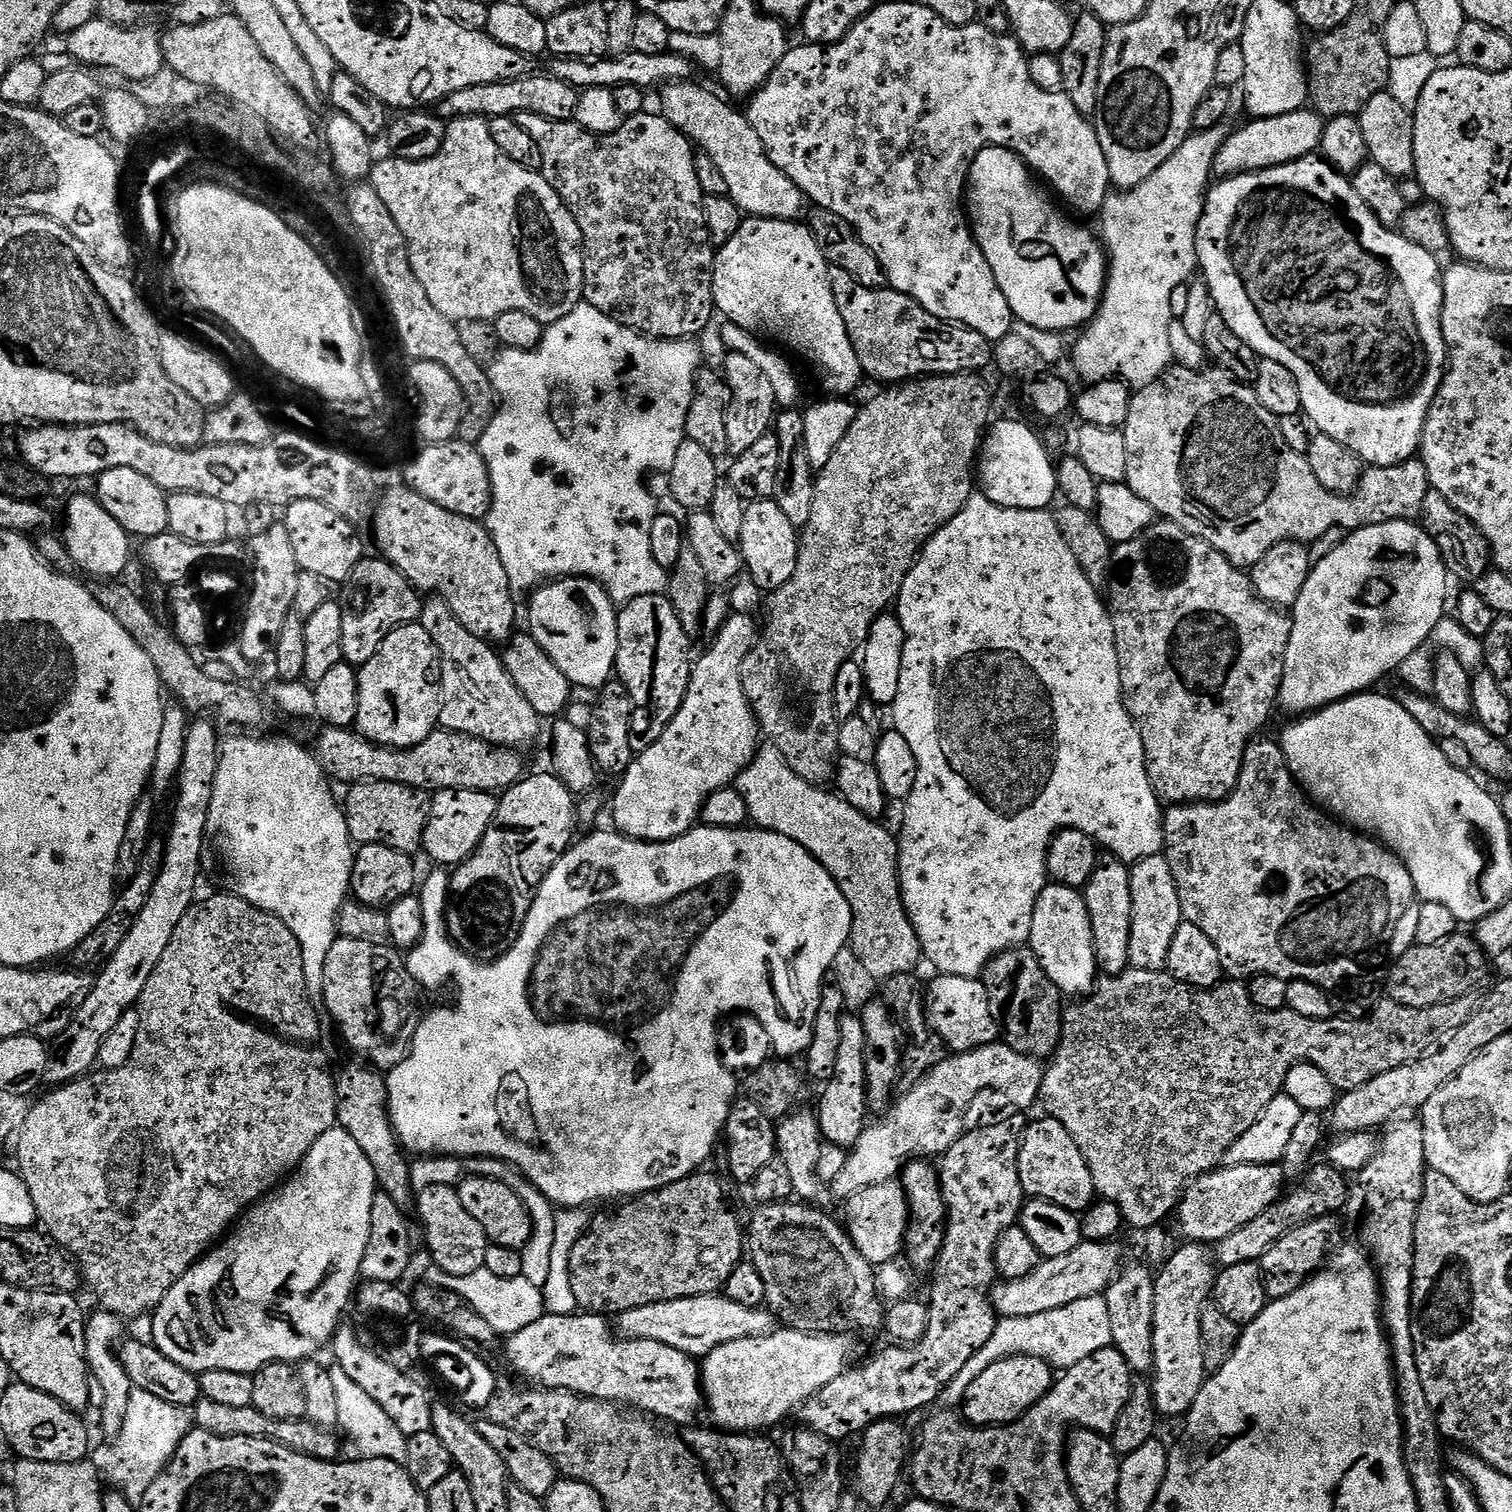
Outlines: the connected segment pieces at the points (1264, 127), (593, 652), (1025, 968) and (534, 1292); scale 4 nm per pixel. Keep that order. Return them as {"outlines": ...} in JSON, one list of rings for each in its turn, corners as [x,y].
{"outlines":[[[[1308,108],[1286,115],[1259,117],[1248,123],[1238,132],[1225,137],[1213,164],[1213,173],[1217,177],[1260,171],[1313,155],[1319,149],[1325,126],[1323,117]]],[[[569,576],[535,589],[530,599],[527,631],[573,685],[595,689],[605,679],[604,672],[616,667],[618,608],[607,590],[596,580]]],[[[1009,950],[1002,956],[996,957],[982,973],[985,984],[995,985],[995,980],[1012,980],[1012,993],[1008,996],[1008,1009],[1002,1012],[1002,1032],[1006,1043],[1014,1052],[1031,1056],[1041,1062],[1047,1061],[1056,1055],[1056,1047],[1060,1045],[1060,1029],[1062,1027],[1062,1014],[1060,1008],[1061,989],[1044,973],[1044,967],[1039,960],[1028,950]]],[[[539,1231],[532,1233],[532,1238],[525,1245],[522,1252],[524,1275],[513,1280],[496,1276],[450,1276],[447,1277],[446,1284],[451,1291],[457,1292],[465,1305],[484,1320],[489,1329],[501,1332],[504,1338],[510,1337],[518,1330],[530,1326],[539,1316],[545,1315],[544,1296],[540,1293],[540,1288],[529,1278],[546,1278],[549,1276],[555,1262],[550,1257],[552,1254],[552,1242],[554,1234],[552,1231]]]]}

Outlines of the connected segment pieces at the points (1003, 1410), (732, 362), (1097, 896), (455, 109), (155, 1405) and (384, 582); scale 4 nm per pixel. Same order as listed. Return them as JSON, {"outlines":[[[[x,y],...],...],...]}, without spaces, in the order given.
{"outlines":[[[[1007,1356],[995,1362],[966,1391],[962,1403],[962,1416],[969,1424],[977,1428],[989,1425],[1010,1425],[1024,1415],[1039,1400],[1048,1395],[1054,1383],[1054,1368],[1045,1360],[1034,1356]]],[[[734,352],[724,361],[722,368],[723,371],[728,371],[728,384],[726,383],[728,397],[724,409],[726,448],[737,458],[770,432],[772,419],[775,418],[776,412],[778,413],[778,405],[774,398],[774,386],[770,386],[770,378],[762,374],[762,366],[758,366],[754,358],[746,358],[746,354]]],[[[1108,858],[1105,864],[1097,863],[1088,877],[1088,883],[1083,885],[1082,895],[1086,902],[1086,910],[1092,927],[1092,951],[1096,953],[1096,967],[1104,976],[1120,976],[1129,971],[1128,955],[1130,954],[1130,922],[1132,921],[1132,899],[1130,898],[1130,868],[1129,865]]],[[[529,74],[518,80],[500,80],[497,84],[470,86],[466,90],[458,90],[444,97],[438,105],[441,117],[455,118],[457,116],[516,116],[520,112],[533,112],[536,116],[545,116],[548,122],[568,122],[576,115],[576,107],[580,101],[580,92],[564,80],[545,74],[535,76]]],[[[133,1387],[130,1394],[128,1421],[120,1443],[121,1470],[119,1487],[132,1502],[139,1501],[144,1492],[155,1482],[175,1458],[180,1443],[193,1431],[194,1420],[187,1407],[180,1407],[148,1393],[144,1388]]],[[[383,558],[368,559],[361,559],[360,565],[356,567],[352,575],[351,583],[356,584],[357,588],[356,597],[342,607],[342,654],[344,660],[353,666],[370,662],[370,658],[374,658],[374,654],[378,654],[378,646],[382,646],[382,642],[386,642],[386,638],[391,632],[407,624],[417,623],[424,609],[421,593],[397,570],[395,565]]]]}

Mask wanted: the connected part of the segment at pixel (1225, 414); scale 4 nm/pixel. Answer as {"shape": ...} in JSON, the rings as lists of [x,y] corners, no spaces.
{"shape":[[[1165,374],[1156,383],[1148,384],[1145,388],[1139,389],[1128,401],[1128,417],[1124,425],[1122,425],[1122,431],[1126,438],[1126,454],[1128,455],[1126,483],[1130,490],[1134,490],[1134,494],[1138,494],[1138,498],[1142,498],[1142,502],[1146,502],[1154,509],[1157,517],[1163,518],[1165,521],[1172,521],[1184,528],[1190,535],[1207,544],[1213,553],[1223,555],[1237,569],[1251,569],[1275,544],[1288,541],[1313,542],[1321,538],[1322,534],[1326,533],[1326,530],[1331,530],[1335,527],[1355,530],[1381,524],[1382,522],[1394,522],[1395,520],[1415,521],[1423,513],[1425,504],[1429,503],[1430,485],[1428,483],[1428,475],[1426,474],[1426,466],[1423,460],[1419,458],[1413,458],[1407,460],[1405,464],[1395,464],[1389,468],[1369,467],[1361,475],[1360,481],[1356,484],[1356,489],[1350,494],[1327,492],[1318,482],[1318,478],[1314,478],[1313,473],[1311,476],[1304,476],[1300,470],[1292,469],[1290,462],[1280,460],[1278,449],[1276,450],[1276,444],[1278,446],[1277,437],[1274,435],[1272,428],[1270,430],[1264,425],[1265,417],[1259,411],[1256,411],[1257,413],[1252,412],[1250,405],[1243,404],[1242,401],[1235,400],[1232,396],[1223,396],[1220,392],[1212,392],[1211,386],[1196,380],[1200,378],[1197,378],[1195,375],[1172,375]]]}

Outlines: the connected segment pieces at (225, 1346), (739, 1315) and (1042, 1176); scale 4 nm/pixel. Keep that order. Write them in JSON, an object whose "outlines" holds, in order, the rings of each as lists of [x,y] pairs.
{"outlines":[[[[337,1126],[326,1130],[326,1134],[322,1134],[322,1138],[318,1138],[318,1142],[314,1142],[314,1146],[305,1154],[303,1164],[295,1169],[291,1179],[279,1185],[280,1196],[272,1194],[259,1201],[243,1217],[243,1220],[245,1219],[244,1228],[237,1227],[231,1235],[221,1239],[211,1251],[201,1256],[195,1266],[169,1290],[166,1298],[162,1298],[162,1302],[156,1307],[155,1313],[151,1317],[151,1320],[153,1319],[151,1343],[166,1358],[195,1374],[213,1372],[214,1370],[234,1370],[235,1372],[255,1374],[267,1364],[311,1360],[320,1354],[316,1352],[322,1351],[323,1348],[325,1351],[337,1335],[336,1327],[339,1326],[340,1319],[343,1318],[344,1311],[348,1308],[348,1303],[351,1300],[353,1303],[354,1293],[357,1291],[358,1281],[362,1276],[360,1267],[372,1233],[372,1207],[378,1191],[376,1183],[378,1183],[378,1177],[376,1171],[372,1169],[372,1163],[366,1158],[362,1146],[358,1146],[358,1142],[354,1142],[354,1138],[350,1138],[346,1129]]],[[[723,1294],[667,1300],[621,1312],[618,1316],[621,1328],[619,1331],[625,1337],[662,1342],[666,1346],[674,1346],[674,1350],[682,1350],[693,1358],[709,1356],[720,1344],[765,1335],[773,1327],[771,1319],[773,1320],[773,1317],[767,1311],[738,1306],[738,1302],[728,1299]]],[[[1045,1115],[1043,1119],[1034,1121],[1019,1141],[1015,1161],[1020,1172],[1020,1184],[1029,1197],[1047,1200],[1073,1214],[1083,1213],[1098,1200],[1090,1166],[1078,1142],[1070,1138],[1070,1130],[1066,1130],[1066,1126],[1053,1116]]]]}

